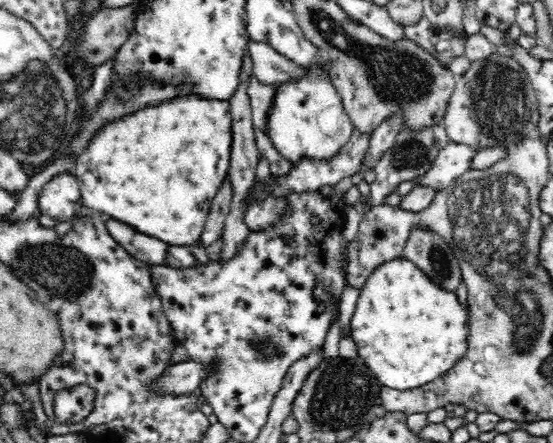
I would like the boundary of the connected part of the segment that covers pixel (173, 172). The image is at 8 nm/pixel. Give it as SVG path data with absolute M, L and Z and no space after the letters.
M188 94L184 97L172 98L168 102L160 102L158 106L146 106L130 116L122 116L114 122L104 124L94 138L90 140L90 144L80 152L77 156L76 164L72 170L72 174L79 181L79 190L81 193L81 201L83 206L88 206L92 210L97 210L99 214L108 214L120 222L130 224L132 228L136 228L138 232L159 238L172 246L189 246L191 244L200 243L202 231L204 230L207 216L209 215L211 204L216 194L220 192L226 177L228 176L228 169L231 159L231 146L233 141L232 136L232 108L229 101L218 99L205 99L204 97L197 97L194 94Z

